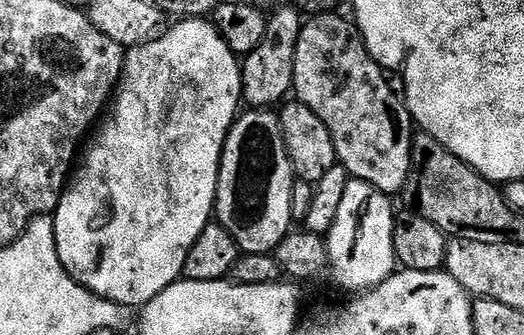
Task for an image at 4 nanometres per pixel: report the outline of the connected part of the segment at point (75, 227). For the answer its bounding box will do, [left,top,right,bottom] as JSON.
[52,17,242,309]

